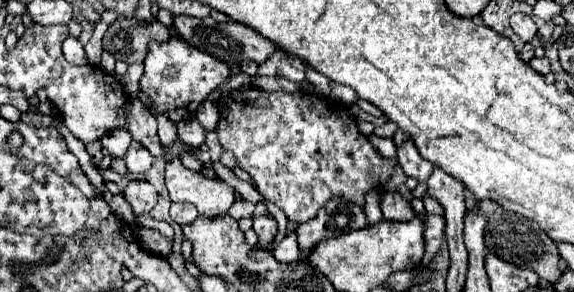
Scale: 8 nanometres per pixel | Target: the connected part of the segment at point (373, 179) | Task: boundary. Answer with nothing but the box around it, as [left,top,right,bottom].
[216,88,396,224]

